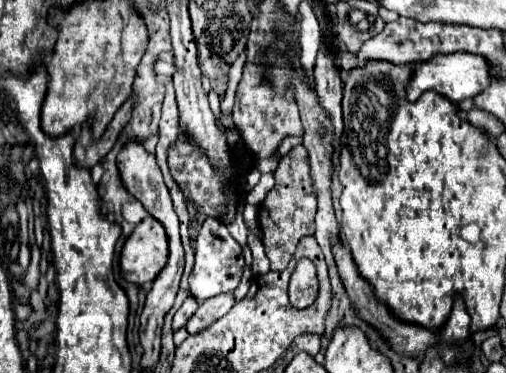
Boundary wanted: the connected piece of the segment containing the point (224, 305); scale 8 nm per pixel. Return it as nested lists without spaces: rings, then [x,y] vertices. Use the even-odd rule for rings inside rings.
[[[230,293],[226,295],[218,295],[218,297],[212,297],[212,299],[206,299],[198,311],[190,317],[188,325],[186,325],[186,331],[190,335],[196,335],[198,331],[204,331],[208,325],[212,325],[216,319],[224,317],[234,305],[234,297]]]

